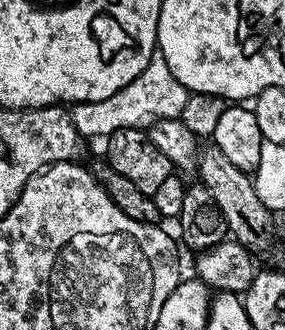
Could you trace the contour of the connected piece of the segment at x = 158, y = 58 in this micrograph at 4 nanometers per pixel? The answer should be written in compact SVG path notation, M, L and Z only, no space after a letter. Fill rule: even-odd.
M156 50L147 68L131 83L125 85L106 100L78 102L70 109L70 118L83 138L102 136L108 138L119 130L142 127L144 120L180 118L183 107L189 99L190 91L179 84L174 73L167 67L163 54ZM151 116L151 117L150 117Z

